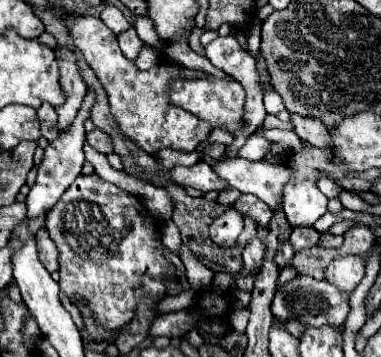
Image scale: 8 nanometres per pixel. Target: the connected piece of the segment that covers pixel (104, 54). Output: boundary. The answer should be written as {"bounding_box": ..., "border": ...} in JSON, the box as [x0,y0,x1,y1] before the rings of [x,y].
{"bounding_box":[67,16,211,154],"border":[[[77,16],[77,18],[71,18],[67,26],[75,40],[75,46],[83,52],[87,64],[95,70],[99,82],[103,84],[109,96],[111,114],[119,122],[121,132],[127,134],[139,148],[143,148],[149,154],[155,154],[161,148],[191,152],[209,138],[211,126],[199,120],[197,116],[193,116],[191,112],[185,112],[173,106],[167,96],[167,84],[171,82],[171,78],[193,78],[197,76],[193,70],[159,64],[159,66],[153,66],[151,70],[141,72],[133,62],[129,62],[121,54],[117,46],[117,36],[99,18]]]}

